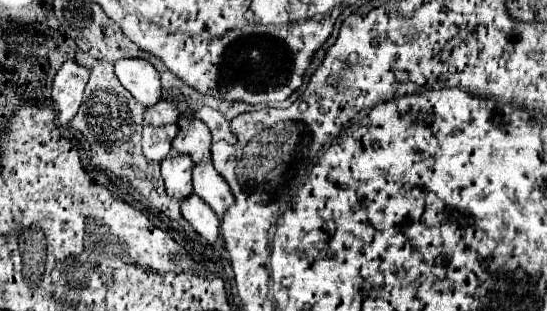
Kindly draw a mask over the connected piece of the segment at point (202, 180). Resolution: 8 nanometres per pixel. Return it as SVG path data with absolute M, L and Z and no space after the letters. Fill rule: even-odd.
M201 161L193 165L193 191L221 217L229 205L233 205L233 195L223 181L223 177L215 171L211 161Z

